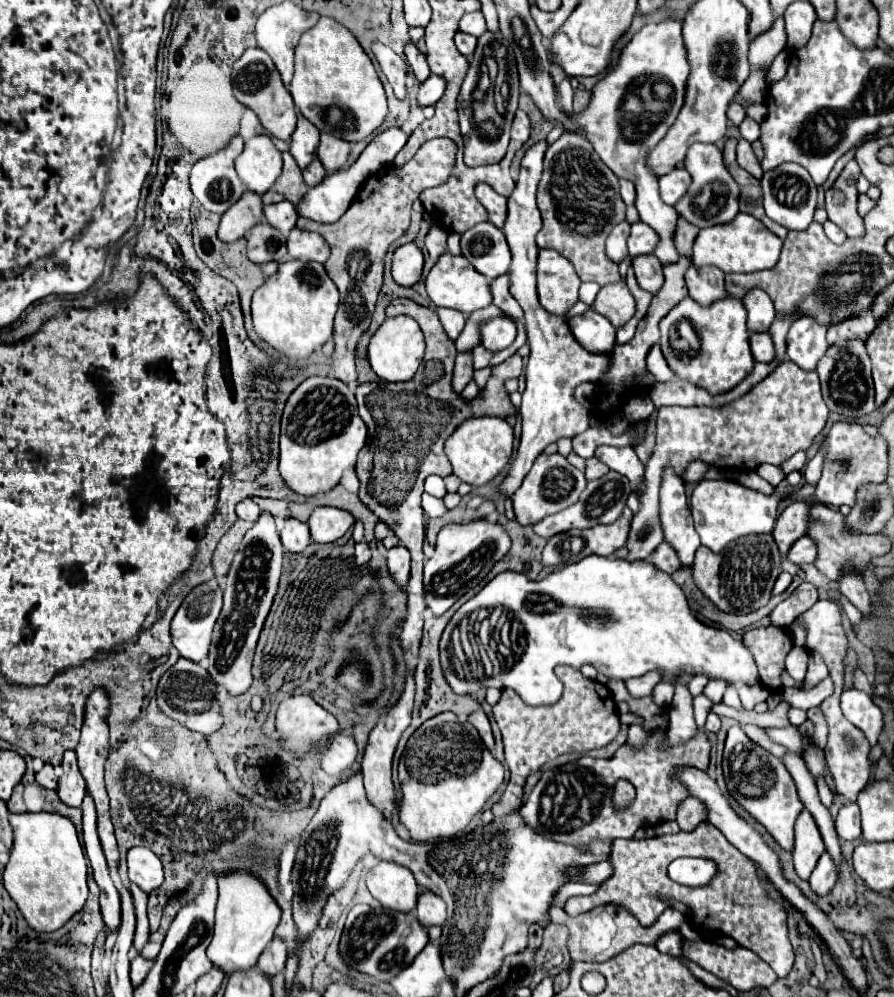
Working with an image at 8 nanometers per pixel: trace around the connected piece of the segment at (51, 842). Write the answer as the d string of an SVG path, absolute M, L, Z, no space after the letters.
M10 813L14 847L4 869L4 887L16 901L28 925L36 931L56 931L84 907L86 857L74 823L58 813Z

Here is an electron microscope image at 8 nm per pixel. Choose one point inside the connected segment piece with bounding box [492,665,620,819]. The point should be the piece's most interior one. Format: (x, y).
(585, 718)

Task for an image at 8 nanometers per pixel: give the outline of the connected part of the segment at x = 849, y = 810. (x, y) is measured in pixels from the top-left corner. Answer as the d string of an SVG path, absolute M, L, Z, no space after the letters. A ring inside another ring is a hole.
M848 803L838 811L836 817L836 831L840 839L858 839L860 837L860 809L856 803Z

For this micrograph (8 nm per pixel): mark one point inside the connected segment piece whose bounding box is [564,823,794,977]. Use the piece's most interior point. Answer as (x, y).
(734, 904)

